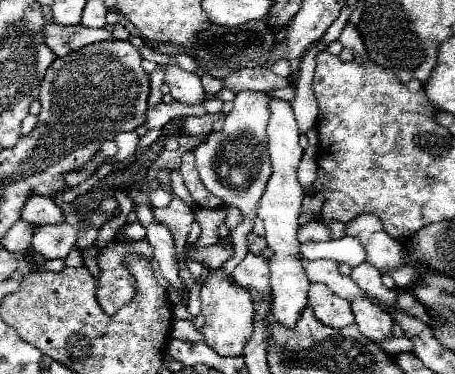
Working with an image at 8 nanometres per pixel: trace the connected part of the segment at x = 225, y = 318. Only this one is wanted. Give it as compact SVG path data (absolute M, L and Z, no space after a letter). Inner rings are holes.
M212 270L206 278L202 290L200 290L200 302L202 302L202 336L204 342L216 350L220 356L242 356L242 350L246 342L252 336L254 330L254 304L244 288L240 288L232 276L224 276L220 270Z

